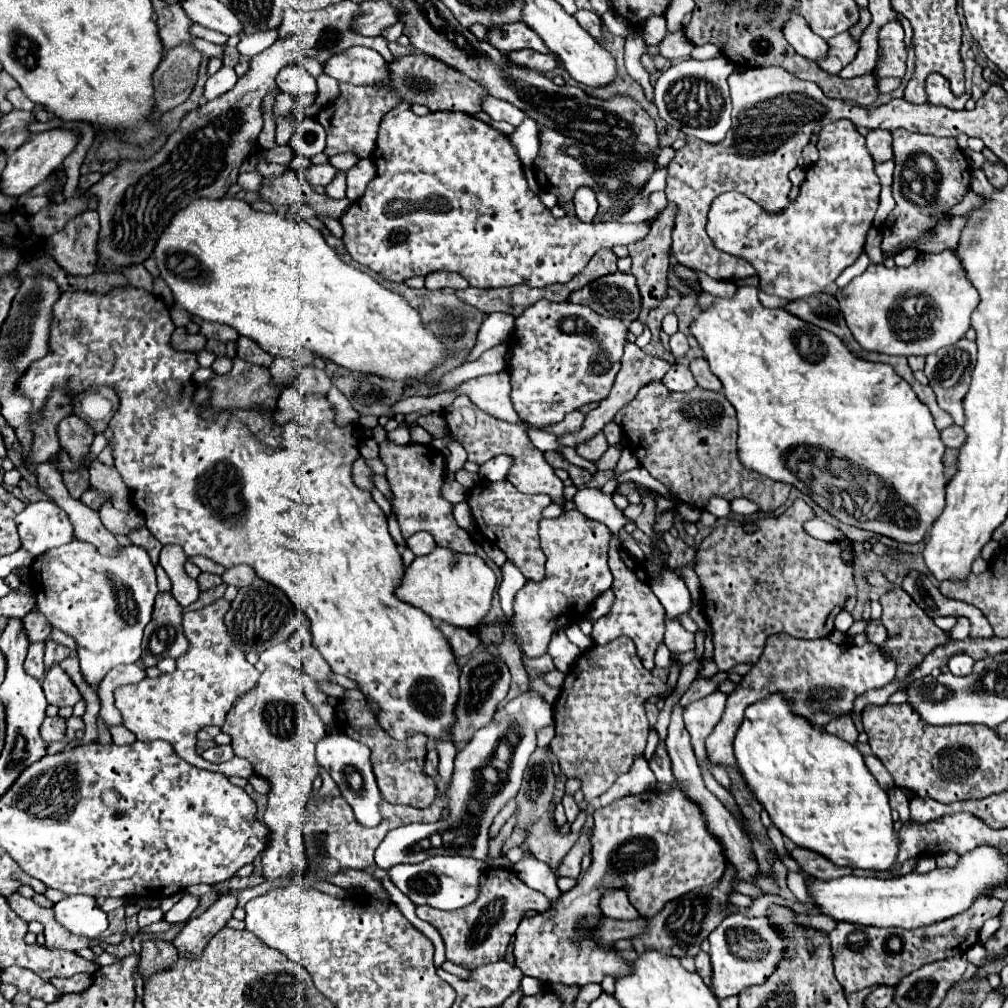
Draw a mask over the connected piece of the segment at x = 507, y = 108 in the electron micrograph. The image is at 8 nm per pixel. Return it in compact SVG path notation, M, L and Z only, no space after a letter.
M494 96L488 98L488 102L484 102L484 112L488 112L492 116L492 120L506 120L512 126L520 126L522 120L524 120L524 116L526 116L520 108L512 106L506 100L494 98Z

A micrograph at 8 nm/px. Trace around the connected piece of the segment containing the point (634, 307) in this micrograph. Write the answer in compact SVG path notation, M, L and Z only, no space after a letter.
M612 272L612 274L598 278L596 282L574 292L570 296L570 302L590 306L592 310L596 310L602 316L620 318L620 320L624 320L624 324L638 320L640 310L642 310L636 278L632 274L624 274L624 272Z

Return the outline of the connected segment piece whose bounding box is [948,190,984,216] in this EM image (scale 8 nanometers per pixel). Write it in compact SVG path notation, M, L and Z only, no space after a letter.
M968 190L968 192L966 192L966 196L964 196L964 200L962 200L960 204L956 204L956 206L948 208L948 214L952 214L952 216L968 214L968 212L972 212L974 208L980 208L982 204L984 204L984 198L982 198L980 194L974 194L972 190Z

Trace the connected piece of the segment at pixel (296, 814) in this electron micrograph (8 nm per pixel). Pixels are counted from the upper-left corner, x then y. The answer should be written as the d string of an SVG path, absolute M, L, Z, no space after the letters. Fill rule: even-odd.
M286 664L266 666L254 688L240 696L226 714L222 732L232 738L230 746L234 754L246 758L254 766L254 772L266 776L272 784L264 812L264 822L272 830L272 846L262 854L264 880L304 878L308 874L304 840L296 830L288 834L288 826L302 826L304 806L318 776L314 744L326 736L326 726L318 710L308 702L298 672Z

